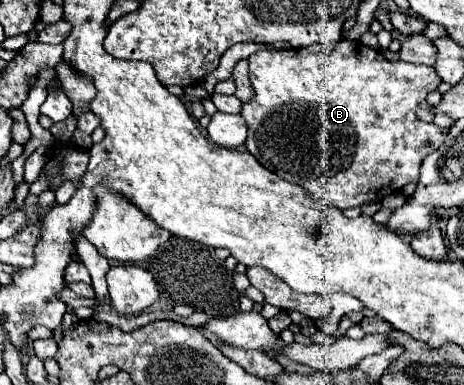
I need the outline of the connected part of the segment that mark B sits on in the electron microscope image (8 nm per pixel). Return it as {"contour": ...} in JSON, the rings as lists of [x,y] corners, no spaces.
{"contour":[[[337,42],[333,44],[323,44],[317,48],[299,48],[299,50],[263,50],[263,52],[255,52],[249,56],[249,78],[251,84],[255,88],[255,98],[245,102],[241,108],[241,116],[247,122],[247,142],[245,148],[259,160],[261,166],[265,166],[269,172],[277,174],[279,178],[291,182],[291,184],[299,184],[303,186],[317,202],[325,204],[325,206],[335,206],[335,208],[355,208],[355,206],[363,206],[363,204],[371,204],[371,202],[379,202],[381,198],[399,192],[405,184],[409,182],[417,182],[419,180],[419,168],[421,162],[425,160],[425,156],[429,156],[431,152],[435,152],[443,140],[445,140],[445,128],[437,126],[435,122],[423,122],[415,112],[419,108],[421,102],[425,102],[427,94],[437,90],[437,86],[441,84],[439,74],[435,72],[433,66],[423,66],[423,64],[409,64],[403,60],[391,62],[387,58],[383,58],[377,50],[369,48],[369,46],[361,46],[359,42],[341,42],[337,48]]]}

